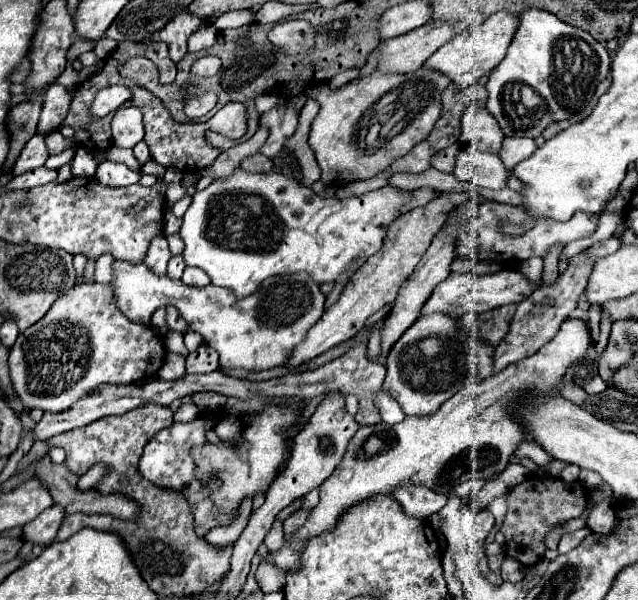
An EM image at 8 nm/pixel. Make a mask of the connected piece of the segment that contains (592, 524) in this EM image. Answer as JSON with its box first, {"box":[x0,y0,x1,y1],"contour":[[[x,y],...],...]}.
{"box":[588,501,614,533],"contour":[[[598,501],[596,507],[590,511],[590,517],[588,517],[588,527],[594,531],[594,533],[610,533],[612,527],[614,527],[614,509],[612,509],[612,503],[610,501]]]}

